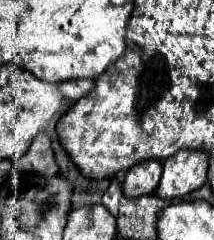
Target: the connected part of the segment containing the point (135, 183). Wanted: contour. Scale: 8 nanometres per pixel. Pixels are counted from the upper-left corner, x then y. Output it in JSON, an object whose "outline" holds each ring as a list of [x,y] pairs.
{"outline":[[[155,159],[137,163],[135,167],[131,167],[125,173],[125,179],[123,179],[123,195],[127,195],[127,197],[151,195],[153,189],[157,187],[159,179],[161,179],[161,171],[163,171],[163,167]]]}

